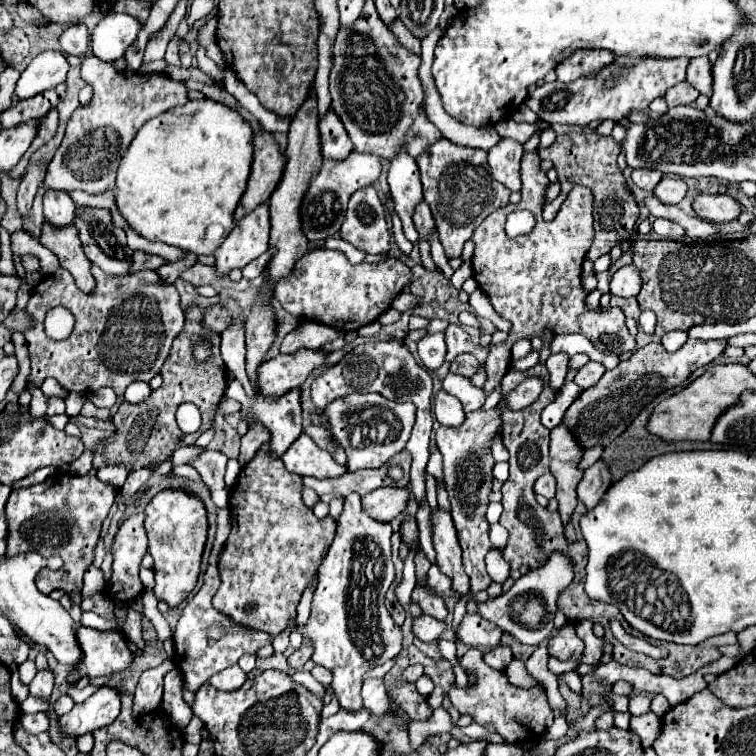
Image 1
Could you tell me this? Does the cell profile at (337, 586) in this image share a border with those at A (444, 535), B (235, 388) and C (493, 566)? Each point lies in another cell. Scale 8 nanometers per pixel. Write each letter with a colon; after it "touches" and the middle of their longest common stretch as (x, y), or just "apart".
A: apart
B: apart
C: apart

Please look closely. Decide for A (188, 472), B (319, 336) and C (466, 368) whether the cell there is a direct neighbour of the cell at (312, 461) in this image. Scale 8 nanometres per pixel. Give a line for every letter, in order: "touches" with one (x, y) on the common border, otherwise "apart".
A: apart
B: apart
C: apart

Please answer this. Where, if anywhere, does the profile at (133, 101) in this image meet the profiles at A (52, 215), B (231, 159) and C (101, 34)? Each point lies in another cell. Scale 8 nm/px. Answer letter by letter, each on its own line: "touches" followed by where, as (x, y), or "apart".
A: touches (57, 191)
B: touches (136, 134)
C: touches (98, 58)

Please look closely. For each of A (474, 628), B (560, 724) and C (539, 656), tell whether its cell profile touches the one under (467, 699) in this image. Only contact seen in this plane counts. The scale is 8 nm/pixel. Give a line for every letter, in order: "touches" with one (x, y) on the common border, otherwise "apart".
A: touches (478, 648)
B: touches (552, 722)
C: touches (547, 697)

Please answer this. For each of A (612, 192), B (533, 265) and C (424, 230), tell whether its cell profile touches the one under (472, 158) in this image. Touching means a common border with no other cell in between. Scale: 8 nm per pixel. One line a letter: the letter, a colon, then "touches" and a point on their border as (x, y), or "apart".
A: apart
B: touches (486, 217)
C: touches (431, 213)

